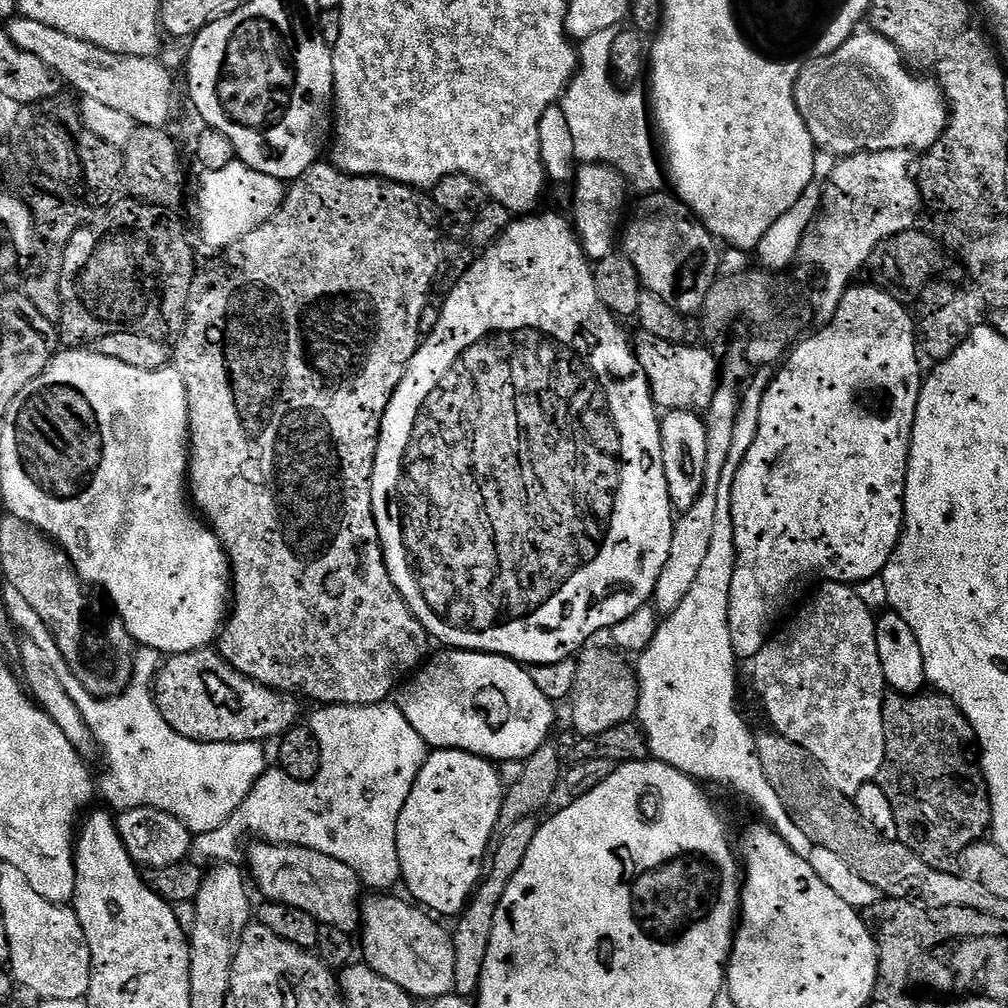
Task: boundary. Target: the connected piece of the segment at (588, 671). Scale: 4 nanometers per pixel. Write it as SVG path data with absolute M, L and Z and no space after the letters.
M585 646L575 657L577 680L574 682L570 704L572 704L571 727L577 737L592 737L631 721L640 705L640 681L637 673L627 664L625 657L615 647L592 648Z

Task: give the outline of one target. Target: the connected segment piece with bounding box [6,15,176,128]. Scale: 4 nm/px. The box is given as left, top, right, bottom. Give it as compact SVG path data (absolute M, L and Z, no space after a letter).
M21 15L7 21L6 31L14 46L26 50L26 54L34 54L34 58L42 58L42 62L60 75L69 89L81 92L85 101L110 106L110 110L126 114L129 121L141 128L168 128L171 125L176 92L172 89L171 74L159 64L159 59L114 54L90 42L82 42L82 38L70 38L70 34L62 34L62 30L54 30L54 26L42 26L42 22Z

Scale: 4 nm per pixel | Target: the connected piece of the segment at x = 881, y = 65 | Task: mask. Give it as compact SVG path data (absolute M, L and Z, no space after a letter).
M871 30L857 31L830 55L805 63L794 98L817 149L839 158L856 152L931 148L930 122L950 115L947 100L935 77L915 80L911 75L900 49Z

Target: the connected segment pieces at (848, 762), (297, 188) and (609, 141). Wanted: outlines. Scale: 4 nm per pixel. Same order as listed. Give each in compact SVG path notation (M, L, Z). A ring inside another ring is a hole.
M824 582L817 588L820 589L801 610L800 617L789 628L781 627L754 657L756 669L752 676L756 679L756 692L764 703L764 712L772 723L769 725L808 752L834 791L852 798L862 786L879 777L886 754L886 734L882 730L886 685L882 662L878 662L876 616L853 585Z
M317 162L306 170L306 174L287 185L282 206L272 219L221 251L213 264L205 268L203 265L192 279L188 321L174 345L174 367L186 386L188 399L190 500L195 511L202 514L208 527L219 538L230 565L230 615L218 633L218 651L225 662L234 666L234 670L275 692L286 692L297 698L309 696L320 706L383 704L395 693L401 681L415 673L429 655L428 631L414 618L402 594L398 594L398 586L394 586L384 561L384 547L380 544L378 526L372 513L372 475L386 406L422 343L418 322L432 296L441 240L436 210L427 195L417 195L413 189L393 180L351 176L339 172L331 162ZM363 548L368 576L360 572L360 551Z
M619 27L608 28L601 32L596 32L596 34L588 37L586 41L579 45L576 73L561 97L560 107L566 116L566 122L569 123L577 161L585 165L609 165L609 167L616 169L625 179L625 183L630 185L635 193L648 195L652 192L659 192L665 187L666 176L661 166L657 149L656 152L654 150L656 140L647 95L626 94L626 96L620 98L620 94L616 94L610 88L610 82L606 78L606 68L604 68L606 60L608 60L608 48L610 48L614 36L618 36L619 32Z

